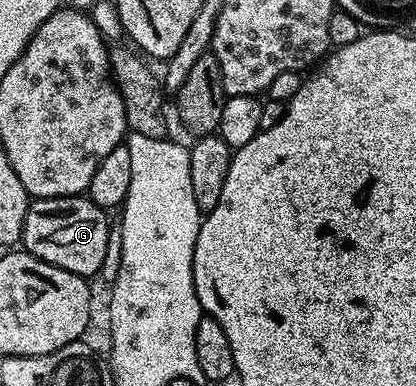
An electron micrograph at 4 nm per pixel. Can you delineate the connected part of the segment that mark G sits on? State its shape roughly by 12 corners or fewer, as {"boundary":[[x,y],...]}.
{"boundary":[[87,196],[29,201],[23,249],[93,276],[106,211]]}

